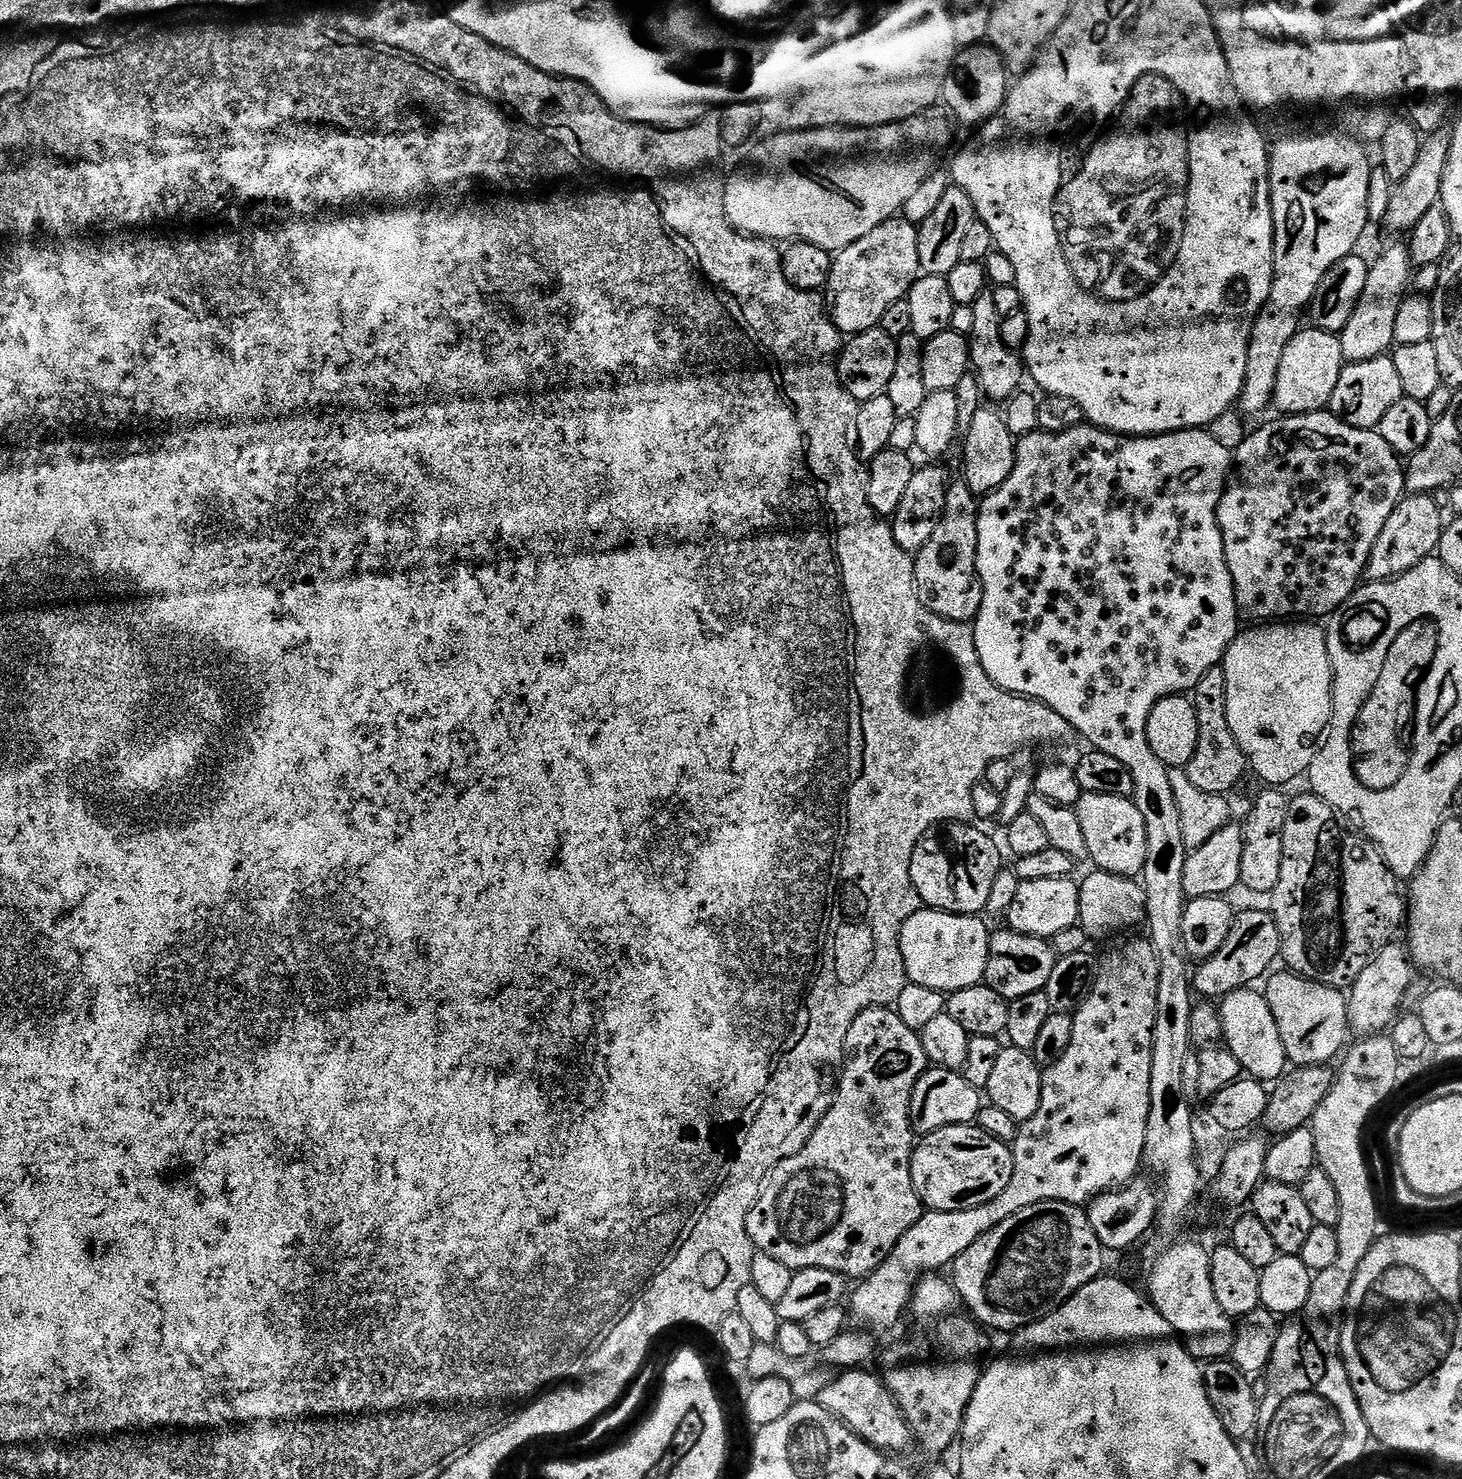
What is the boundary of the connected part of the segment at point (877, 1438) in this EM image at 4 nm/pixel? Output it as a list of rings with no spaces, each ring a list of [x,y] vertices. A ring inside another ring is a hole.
[[[859,1368],[847,1369],[839,1373],[818,1392],[814,1402],[831,1412],[833,1416],[839,1417],[856,1436],[863,1438],[866,1443],[874,1445],[883,1452],[900,1454],[900,1451],[913,1443],[912,1429],[883,1379],[866,1371],[868,1370]]]

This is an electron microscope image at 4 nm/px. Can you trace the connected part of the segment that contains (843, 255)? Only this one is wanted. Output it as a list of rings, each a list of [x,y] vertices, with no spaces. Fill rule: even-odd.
[[[903,218],[887,220],[878,230],[870,230],[866,238],[858,238],[835,253],[826,285],[832,323],[842,334],[869,332],[879,325],[886,310],[907,297],[921,275],[917,225]]]

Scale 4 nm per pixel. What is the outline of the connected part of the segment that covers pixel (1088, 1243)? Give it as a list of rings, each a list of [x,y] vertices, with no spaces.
[[[1051,1200],[1050,1202],[1038,1202],[1034,1206],[1026,1206],[1026,1210],[1018,1210],[1018,1214],[1010,1214],[1010,1218],[1006,1218],[1006,1222],[998,1222],[998,1226],[994,1226],[994,1230],[990,1230],[986,1234],[982,1234],[982,1238],[978,1238],[978,1242],[974,1242],[974,1246],[970,1246],[970,1250],[966,1250],[962,1254],[958,1254],[958,1258],[952,1261],[950,1265],[951,1283],[954,1285],[956,1295],[969,1308],[967,1311],[985,1329],[997,1328],[1000,1332],[1015,1333],[1017,1330],[1024,1328],[1027,1324],[1033,1324],[1034,1321],[1040,1320],[1048,1312],[1052,1312],[1055,1308],[1065,1304],[1068,1299],[1076,1293],[1079,1288],[1086,1286],[1091,1280],[1096,1279],[1105,1271],[1104,1256],[1106,1257],[1106,1249],[1098,1242],[1098,1234],[1094,1234],[1094,1230],[1088,1221],[1087,1211],[1083,1207],[1067,1204],[1066,1202],[1058,1202]]]

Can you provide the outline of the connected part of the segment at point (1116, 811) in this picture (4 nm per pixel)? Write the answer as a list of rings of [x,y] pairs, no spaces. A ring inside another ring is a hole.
[[[1081,795],[1075,806],[1082,835],[1086,837],[1088,860],[1101,872],[1136,878],[1144,871],[1146,862],[1146,822],[1138,806],[1126,796]]]

